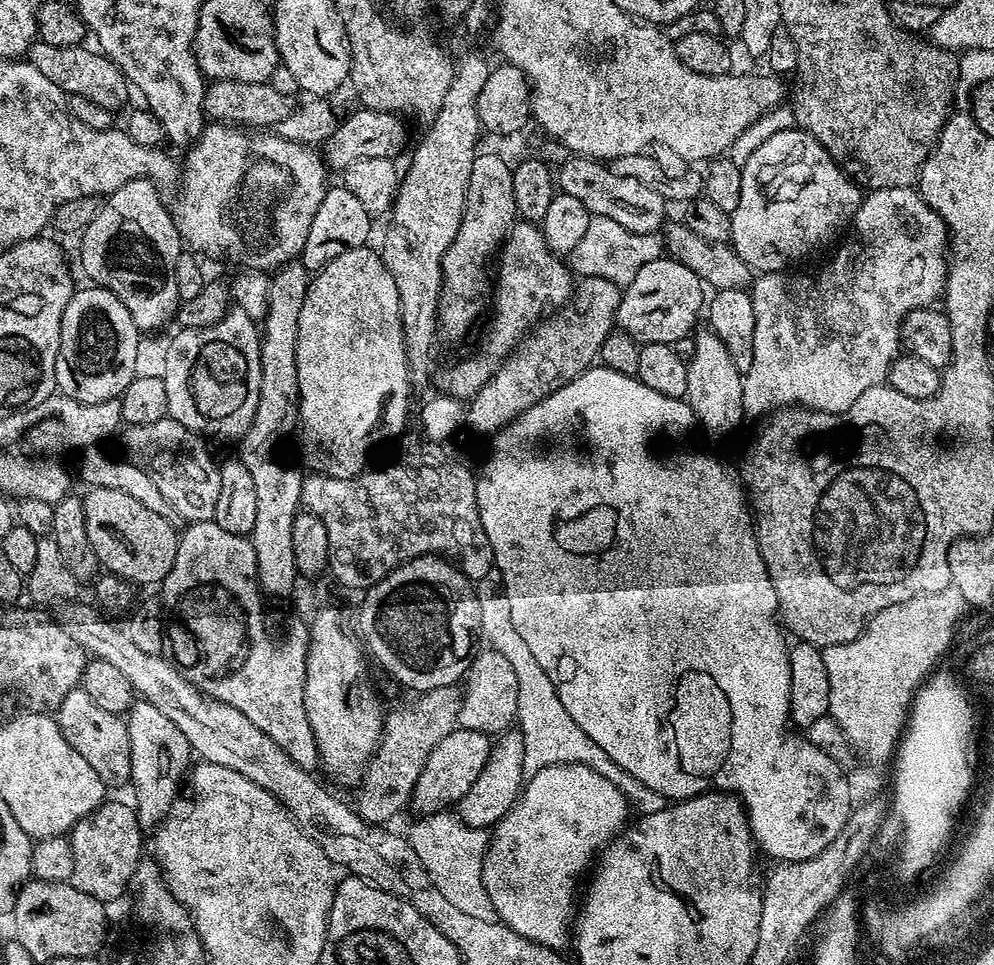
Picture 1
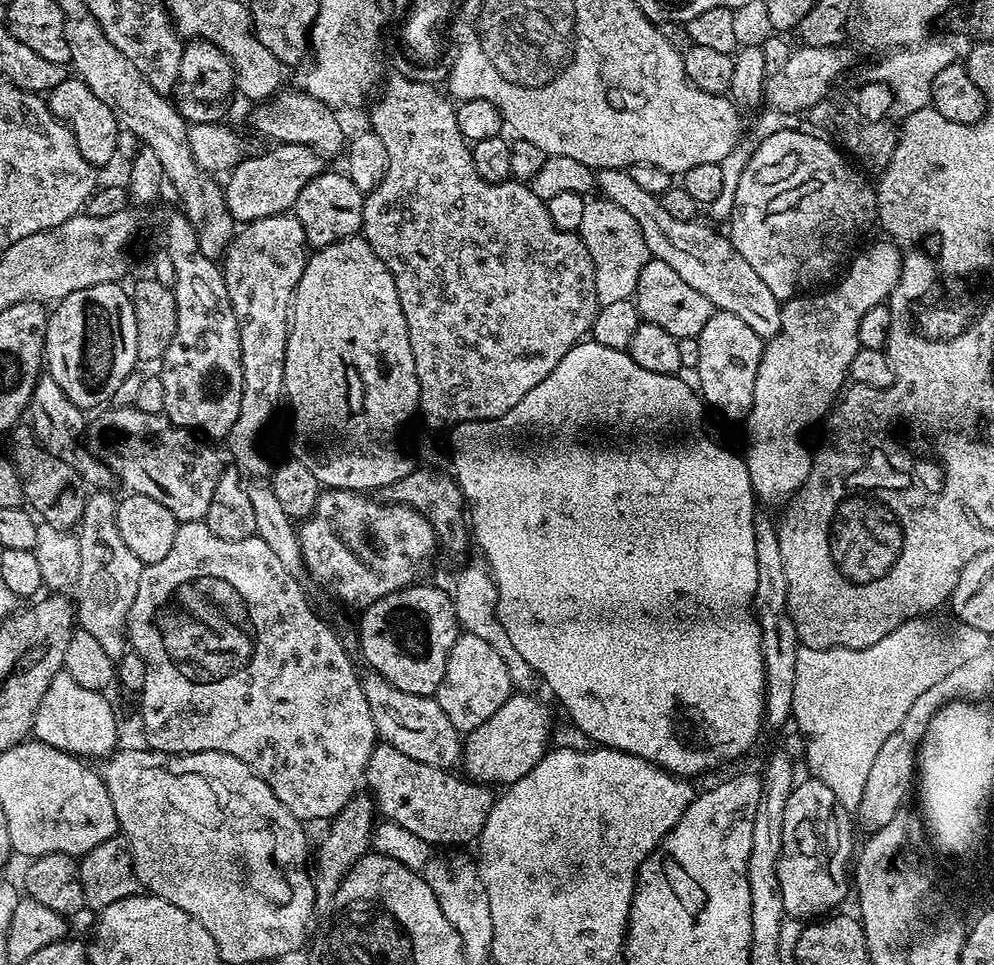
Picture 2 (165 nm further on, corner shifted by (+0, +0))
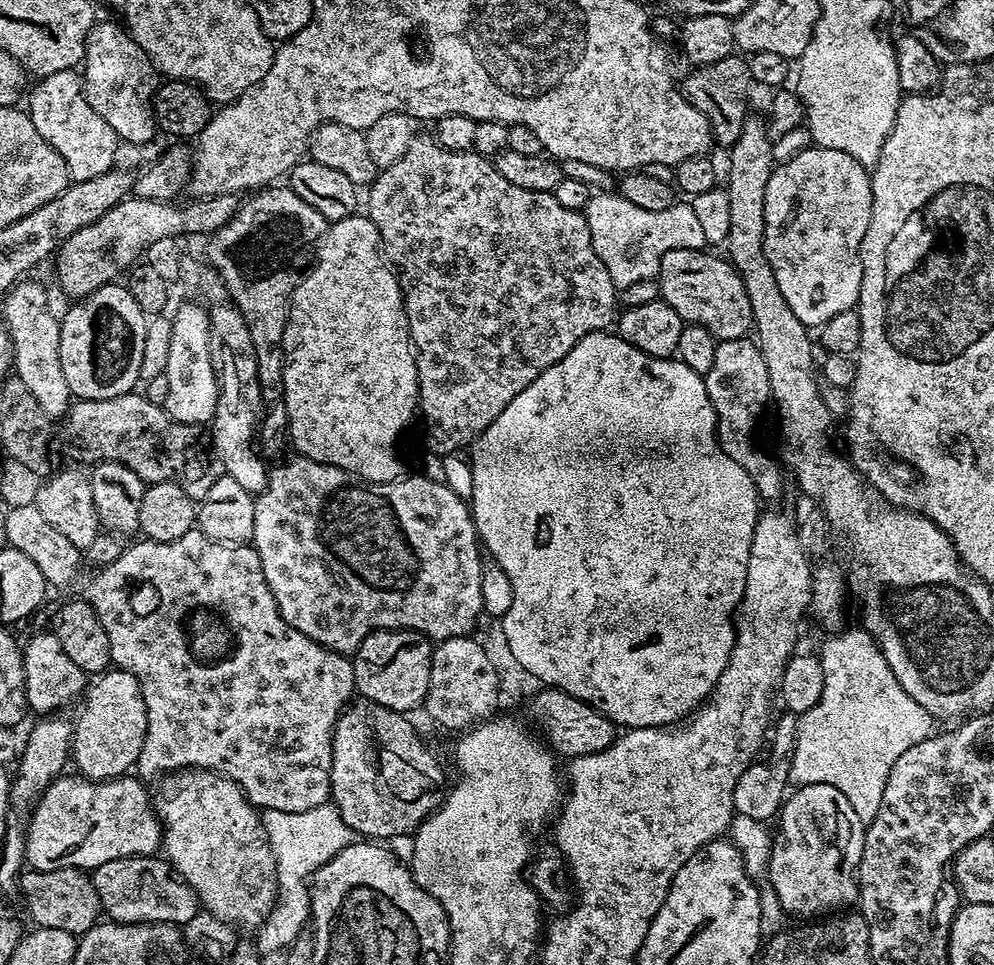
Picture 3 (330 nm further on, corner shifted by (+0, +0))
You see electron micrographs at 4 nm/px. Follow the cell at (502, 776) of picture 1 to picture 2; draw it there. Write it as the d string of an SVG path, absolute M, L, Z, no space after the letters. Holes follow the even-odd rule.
M380 742L370 754L366 785L383 819L406 826L406 830L418 834L418 838L425 840L429 846L471 845L479 837L482 826L486 826L486 818L494 803L493 789L459 775L448 776L445 780L444 776L448 776L445 769L406 758L406 754L394 746Z

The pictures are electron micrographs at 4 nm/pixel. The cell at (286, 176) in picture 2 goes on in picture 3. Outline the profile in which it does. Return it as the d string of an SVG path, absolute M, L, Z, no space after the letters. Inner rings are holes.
M206 196L189 201L189 204L175 208L177 205L172 202L163 204L157 200L129 198L106 210L98 222L82 226L78 234L66 238L54 256L56 280L61 290L71 298L89 296L102 285L113 283L119 272L127 273L158 238L210 237L234 218L238 207L236 196Z

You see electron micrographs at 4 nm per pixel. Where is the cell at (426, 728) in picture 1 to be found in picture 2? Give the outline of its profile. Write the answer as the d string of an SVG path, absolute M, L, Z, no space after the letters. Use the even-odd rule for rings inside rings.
M357 794L346 802L342 811L333 816L327 825L328 837L320 844L320 849L314 852L314 894L317 909L327 910L332 906L332 899L338 886L344 880L344 875L366 855L372 848L372 829L378 820L378 808L371 795Z

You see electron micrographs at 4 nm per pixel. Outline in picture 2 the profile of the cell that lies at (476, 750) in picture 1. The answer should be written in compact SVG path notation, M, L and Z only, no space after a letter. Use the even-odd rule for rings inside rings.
M532 694L512 695L509 700L502 702L502 710L497 710L496 713L491 716L491 718L486 718L486 722L482 722L482 726L478 726L474 731L467 733L467 735L463 737L462 765L464 764L463 775L467 777L467 779L485 786L496 786L496 783L500 783L501 786L507 786L509 784L513 784L514 782L518 782L526 774L528 774L530 770L534 770L534 766L538 766L538 762L544 756L544 753L549 751L550 748L550 729L548 730L548 712L542 705L539 704L538 701L535 700L534 696L535 695Z

